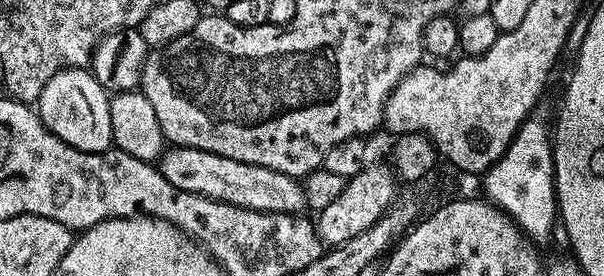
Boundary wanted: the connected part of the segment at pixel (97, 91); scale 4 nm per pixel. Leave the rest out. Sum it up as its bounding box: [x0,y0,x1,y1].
[35,69,113,152]

